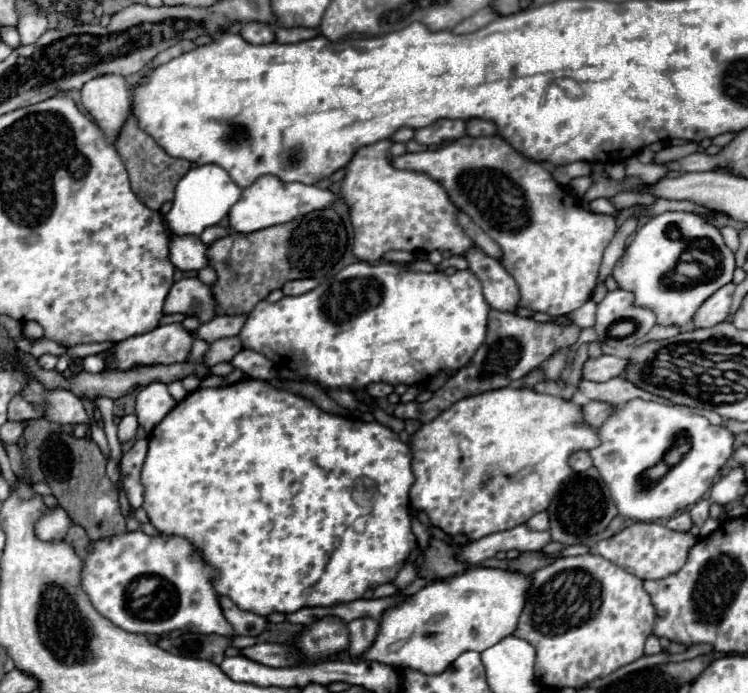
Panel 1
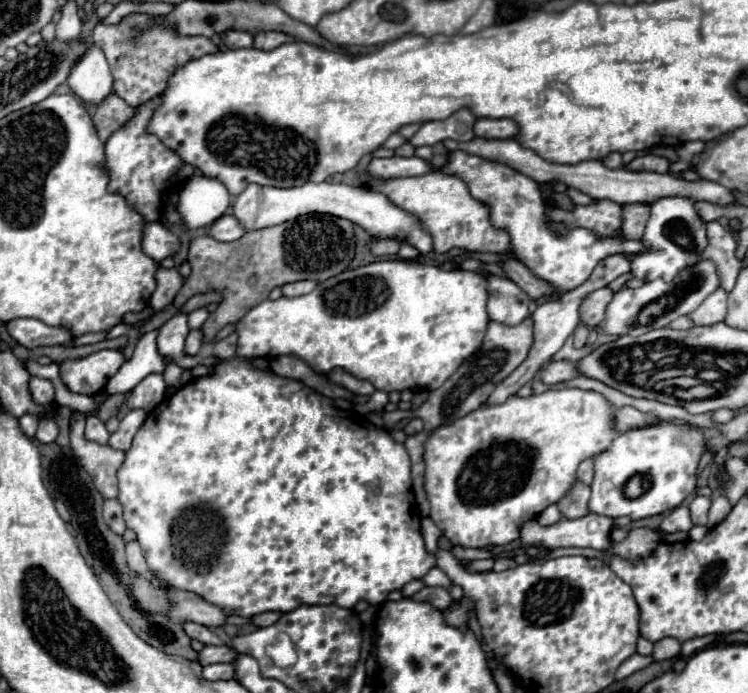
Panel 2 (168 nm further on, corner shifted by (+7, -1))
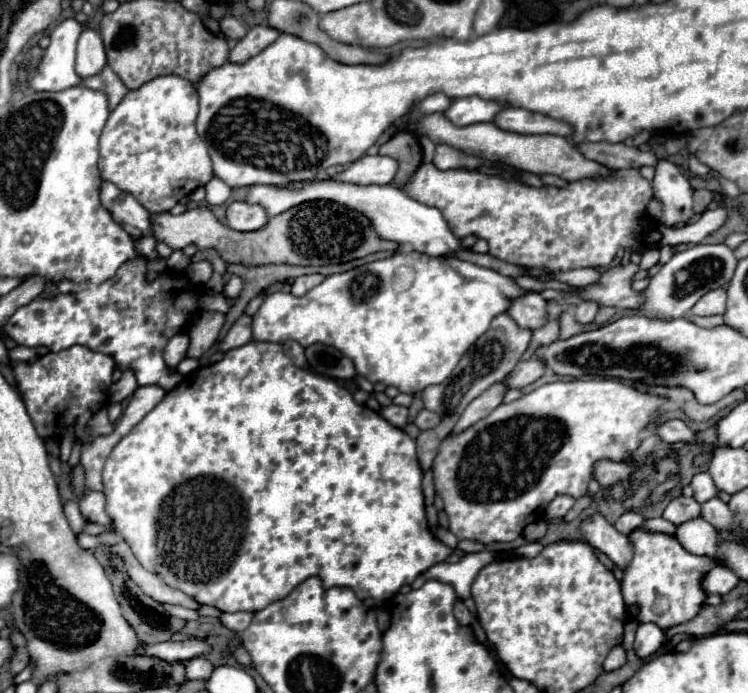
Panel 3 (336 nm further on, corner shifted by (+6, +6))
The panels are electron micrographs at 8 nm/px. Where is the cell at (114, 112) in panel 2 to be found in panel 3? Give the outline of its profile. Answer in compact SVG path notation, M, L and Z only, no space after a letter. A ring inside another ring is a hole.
M104 66L104 70L100 74L94 74L90 78L82 80L84 86L88 88L96 88L108 94L108 102L110 102L110 110L116 108L116 104L124 98L124 94L128 92L128 88L122 84L122 80L112 72L110 66Z

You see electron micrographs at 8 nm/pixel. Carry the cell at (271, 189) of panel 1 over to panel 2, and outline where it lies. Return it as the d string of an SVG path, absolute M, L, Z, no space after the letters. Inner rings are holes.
M303 183L291 189L277 189L277 187L263 187L263 185L247 185L247 189L233 199L233 215L241 223L245 231L251 229L265 229L273 227L299 215L307 213L327 213L335 217L349 219L351 223L361 225L373 239L389 239L389 237L405 237L405 243L419 249L419 253L431 251L431 237L421 229L419 221L409 215L407 211L395 207L383 193L377 193L367 187L349 187L341 183Z

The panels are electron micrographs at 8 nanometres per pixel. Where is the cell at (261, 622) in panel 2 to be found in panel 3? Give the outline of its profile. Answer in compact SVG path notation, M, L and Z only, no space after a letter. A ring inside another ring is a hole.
M222 612L220 614L220 622L226 626L226 628L230 628L230 630L234 630L234 632L244 632L246 628L248 628L248 624L252 622L252 612L234 612L234 614L226 614L226 612Z

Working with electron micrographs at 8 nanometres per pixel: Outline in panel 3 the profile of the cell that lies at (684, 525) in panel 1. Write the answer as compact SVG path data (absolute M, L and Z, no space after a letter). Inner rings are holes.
M678 496L670 500L670 504L664 510L664 518L676 526L698 516L700 516L700 504L694 498L686 498L686 496Z

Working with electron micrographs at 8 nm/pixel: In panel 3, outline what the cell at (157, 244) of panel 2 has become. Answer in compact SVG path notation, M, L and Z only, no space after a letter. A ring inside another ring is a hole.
M102 180L100 202L110 212L112 220L118 222L132 238L152 234L150 212L142 204L138 204L134 200L134 196L130 196L124 190L120 190L112 182Z

